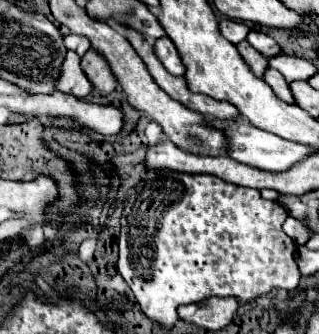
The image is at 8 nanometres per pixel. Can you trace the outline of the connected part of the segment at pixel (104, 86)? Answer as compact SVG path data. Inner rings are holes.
M89 49L89 51L83 55L81 65L83 65L83 71L87 73L87 77L93 81L95 91L99 91L101 95L107 95L107 93L115 91L117 79L115 79L115 75L113 75L109 63L107 63L95 49Z

